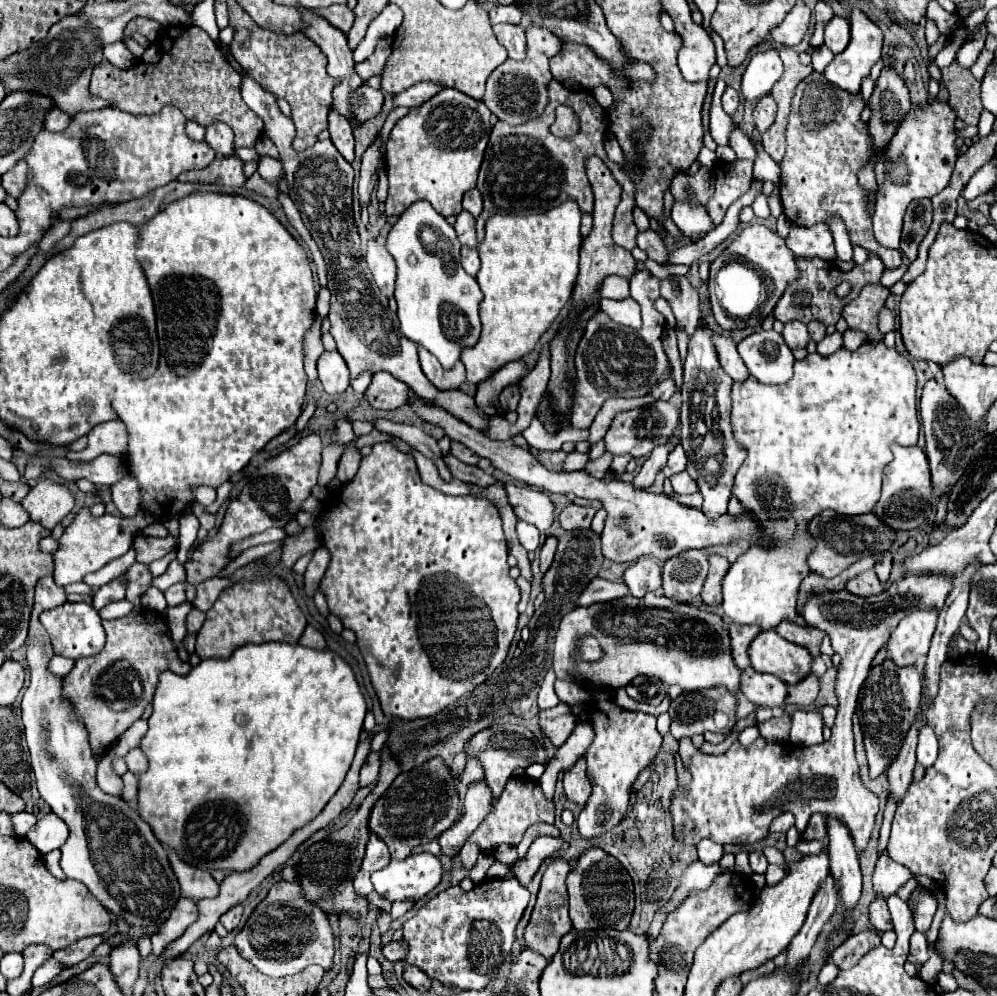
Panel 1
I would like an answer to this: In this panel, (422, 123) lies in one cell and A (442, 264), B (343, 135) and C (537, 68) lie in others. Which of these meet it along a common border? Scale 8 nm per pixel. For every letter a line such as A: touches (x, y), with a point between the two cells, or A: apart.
A: touches (429, 203)
B: apart
C: touches (487, 106)

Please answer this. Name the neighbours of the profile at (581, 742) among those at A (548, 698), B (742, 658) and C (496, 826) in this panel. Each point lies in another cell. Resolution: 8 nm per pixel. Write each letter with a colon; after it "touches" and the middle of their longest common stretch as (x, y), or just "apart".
A: apart
B: apart
C: touches (543, 791)

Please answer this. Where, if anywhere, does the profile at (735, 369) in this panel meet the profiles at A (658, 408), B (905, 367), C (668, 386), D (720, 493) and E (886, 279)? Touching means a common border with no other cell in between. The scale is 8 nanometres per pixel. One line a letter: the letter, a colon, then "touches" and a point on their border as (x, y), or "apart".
A: apart
B: touches (742, 379)
C: apart
D: touches (717, 357)
E: apart

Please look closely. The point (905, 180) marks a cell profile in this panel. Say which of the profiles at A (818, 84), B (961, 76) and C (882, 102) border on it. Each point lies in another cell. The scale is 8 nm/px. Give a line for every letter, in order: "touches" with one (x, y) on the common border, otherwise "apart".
A: touches (878, 241)
B: touches (954, 108)
C: touches (895, 131)

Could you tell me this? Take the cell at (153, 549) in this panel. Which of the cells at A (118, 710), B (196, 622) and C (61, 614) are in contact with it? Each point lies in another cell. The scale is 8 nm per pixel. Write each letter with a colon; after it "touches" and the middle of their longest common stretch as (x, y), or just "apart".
A: touches (143, 563)
B: apart
C: apart

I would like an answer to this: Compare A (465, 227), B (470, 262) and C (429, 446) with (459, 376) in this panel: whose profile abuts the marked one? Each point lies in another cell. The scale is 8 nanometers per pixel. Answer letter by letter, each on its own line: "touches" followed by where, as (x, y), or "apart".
A: apart
B: apart
C: apart

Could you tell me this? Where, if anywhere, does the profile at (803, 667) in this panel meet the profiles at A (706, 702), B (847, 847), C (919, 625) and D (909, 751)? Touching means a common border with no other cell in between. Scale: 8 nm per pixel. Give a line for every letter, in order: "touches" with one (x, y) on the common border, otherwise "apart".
A: apart
B: apart
C: apart
D: apart

